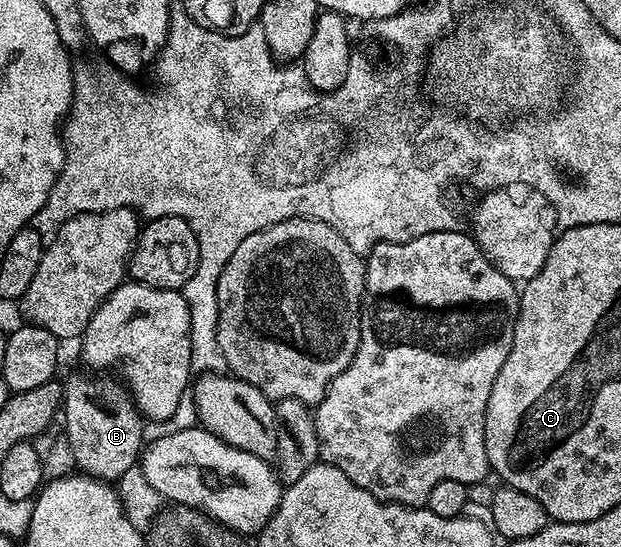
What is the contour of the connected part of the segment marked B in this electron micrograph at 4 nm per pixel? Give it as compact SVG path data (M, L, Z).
M85 373L85 374L89 374L89 375L73 375L70 377L69 380L67 381L64 380L64 383L63 383L63 415L66 415L66 417L69 418L69 420L67 420L65 423L65 431L63 431L63 435L64 435L64 438L69 440L69 448L71 449L71 453L73 454L73 462L78 472L84 473L95 479L104 479L106 481L116 481L123 477L123 473L127 473L127 469L131 469L132 467L138 466L139 456L143 450L143 442L141 443L141 423L143 424L143 416L141 412L137 410L137 407L134 405L132 395L129 394L128 390L126 390L126 388L122 386L120 382L117 382L118 384L112 383L112 381L109 379L101 379L105 377L98 377L96 374L93 374L93 373Z

